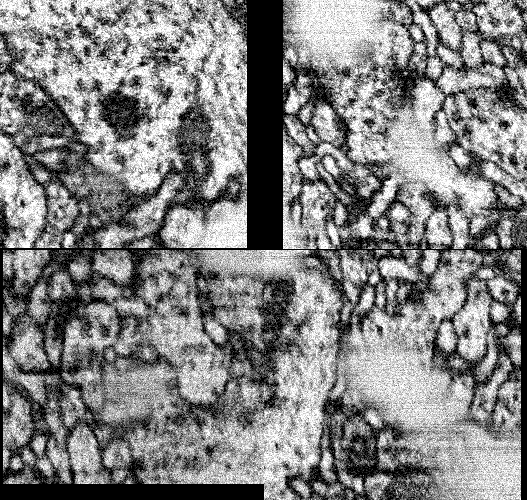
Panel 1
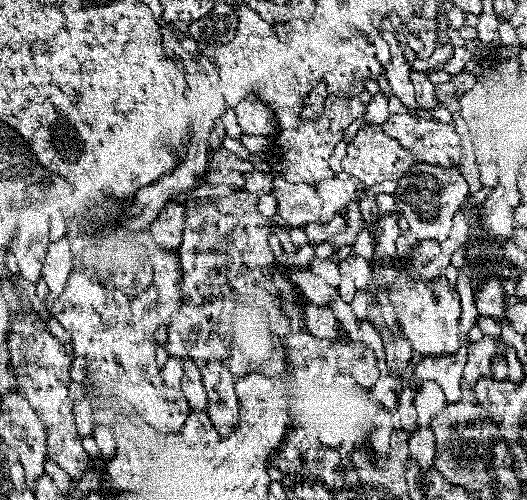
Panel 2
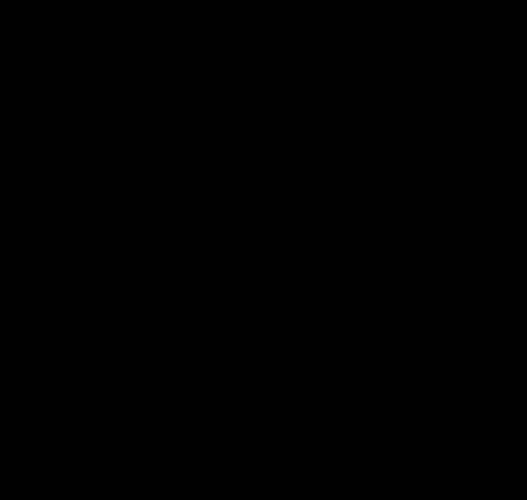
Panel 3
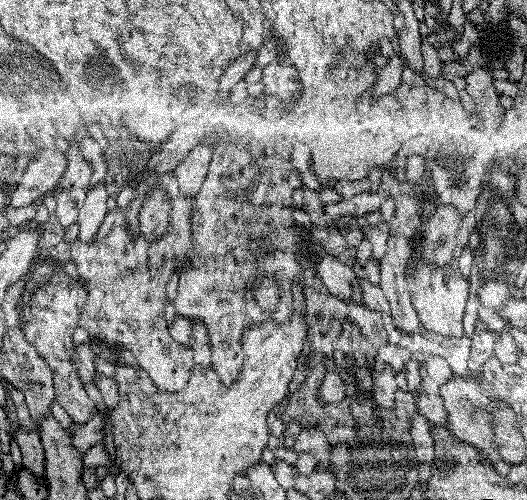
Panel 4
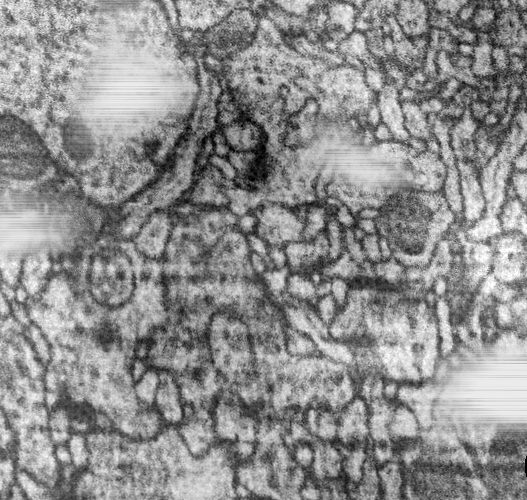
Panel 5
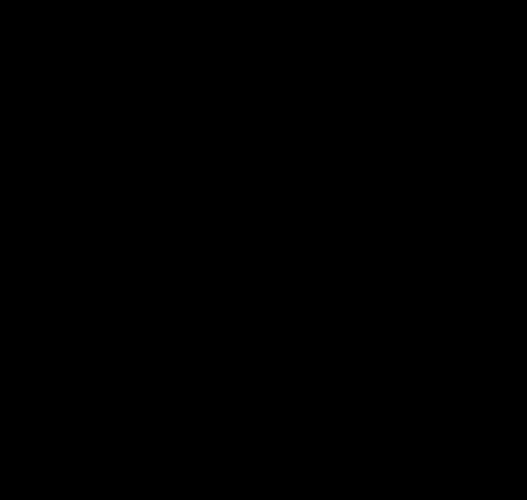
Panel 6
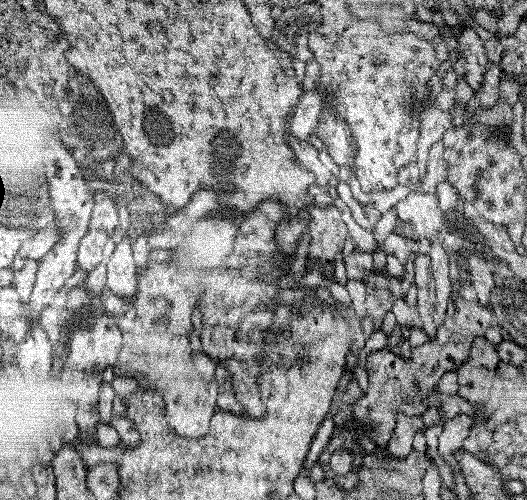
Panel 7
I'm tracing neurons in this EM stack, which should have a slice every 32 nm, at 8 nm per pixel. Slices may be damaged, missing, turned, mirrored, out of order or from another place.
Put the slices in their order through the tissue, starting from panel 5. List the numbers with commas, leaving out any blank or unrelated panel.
5, 2, 4, 7, 1

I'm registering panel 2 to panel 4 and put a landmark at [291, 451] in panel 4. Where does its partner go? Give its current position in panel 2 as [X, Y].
[294, 497]

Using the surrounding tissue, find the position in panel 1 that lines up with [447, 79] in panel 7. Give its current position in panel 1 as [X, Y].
[429, 52]

